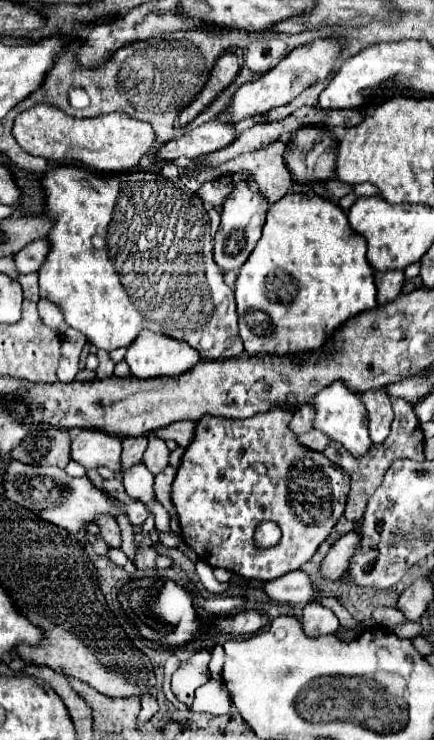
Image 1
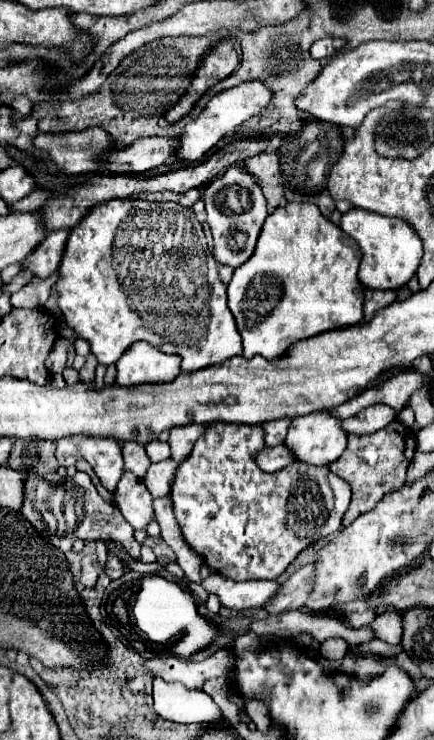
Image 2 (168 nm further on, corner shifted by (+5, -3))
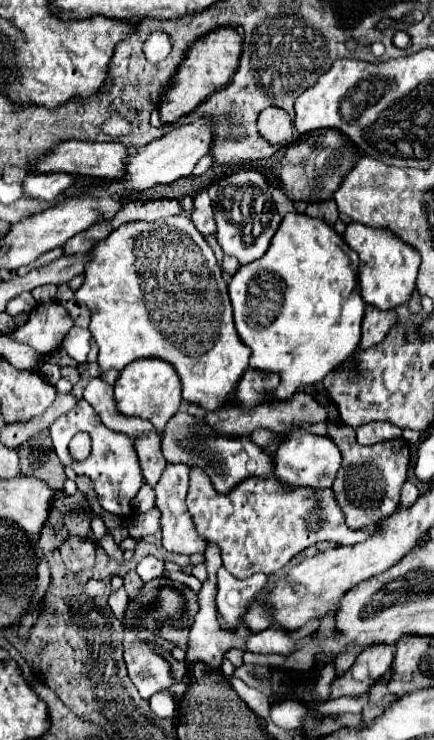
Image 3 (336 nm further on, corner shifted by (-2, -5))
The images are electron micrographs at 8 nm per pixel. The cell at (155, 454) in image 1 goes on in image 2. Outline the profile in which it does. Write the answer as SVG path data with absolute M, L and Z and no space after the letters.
M166 459L162 463L152 463L146 477L144 477L144 485L150 491L150 495L156 497L164 497L170 493L172 481L174 481L174 473L178 469L178 463L172 459Z

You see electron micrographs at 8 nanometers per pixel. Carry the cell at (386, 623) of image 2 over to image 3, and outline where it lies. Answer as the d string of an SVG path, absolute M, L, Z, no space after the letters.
M375 643L365 647L363 653L357 655L355 663L341 675L335 677L331 683L331 697L341 695L361 695L367 693L369 687L383 677L393 665L395 645L389 643Z

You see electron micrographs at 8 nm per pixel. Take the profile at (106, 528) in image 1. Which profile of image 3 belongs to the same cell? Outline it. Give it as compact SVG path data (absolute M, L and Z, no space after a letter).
M131 569L131 571L123 577L123 581L125 581L125 589L127 589L127 595L129 595L129 597L135 597L137 591L139 591L139 587L143 585L143 581L141 581L141 577L137 575L135 569Z

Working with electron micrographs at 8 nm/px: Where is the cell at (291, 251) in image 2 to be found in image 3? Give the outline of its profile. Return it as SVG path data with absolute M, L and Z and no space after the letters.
M287 213L275 233L275 237L271 239L271 247L267 249L267 255L263 255L263 259L259 259L259 263L251 263L251 265L241 265L239 271L233 275L231 283L229 283L229 297L233 299L233 313L235 313L235 327L237 333L241 337L241 341L251 349L251 361L249 365L253 369L261 369L261 371L277 371L281 377L281 385L275 391L277 399L289 399L301 385L313 385L325 379L327 373L331 373L333 369L337 369L345 359L349 359L361 339L361 321L365 315L365 301L361 297L361 287L359 287L359 279L357 273L353 269L351 257L343 251L345 247L339 245L341 235L337 235L327 221L319 219L319 217L309 217L305 213Z

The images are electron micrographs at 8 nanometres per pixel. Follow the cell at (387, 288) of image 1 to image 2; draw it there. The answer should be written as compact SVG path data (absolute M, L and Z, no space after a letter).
M366 289L364 291L364 321L370 321L378 309L388 307L394 301L396 301L396 291Z

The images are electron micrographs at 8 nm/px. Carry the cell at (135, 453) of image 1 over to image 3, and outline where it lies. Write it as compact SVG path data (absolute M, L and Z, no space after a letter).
M151 433L143 439L137 439L135 443L135 449L137 449L137 455L139 455L139 461L141 461L141 471L143 471L143 477L145 481L155 487L167 461L161 453L161 435L159 433Z

